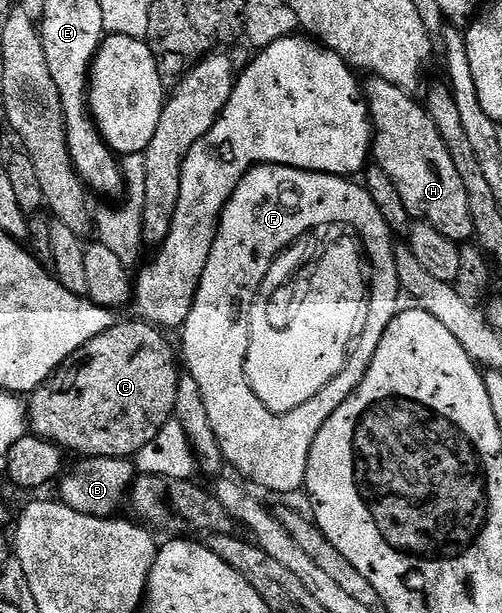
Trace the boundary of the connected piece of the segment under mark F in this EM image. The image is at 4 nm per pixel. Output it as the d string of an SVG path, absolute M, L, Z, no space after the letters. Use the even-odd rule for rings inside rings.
M254 167L223 206L195 304L181 328L181 359L186 374L191 375L201 389L205 413L209 413L209 425L213 425L224 460L230 466L232 463L248 484L256 483L279 495L287 495L298 487L300 490L306 484L309 449L313 449L321 425L325 425L325 421L349 401L357 385L361 385L373 361L373 353L377 353L377 345L381 345L381 337L385 337L385 329L389 329L401 310L399 299L402 300L403 294L397 276L396 240L366 186L355 182L359 181L342 175L299 171L296 167ZM329 225L352 227L356 231L352 232L361 240L366 262L370 270L373 269L366 316L345 361L345 369L341 369L317 397L305 401L305 405L288 415L278 415L261 405L245 377L253 301L277 256L295 240Z

